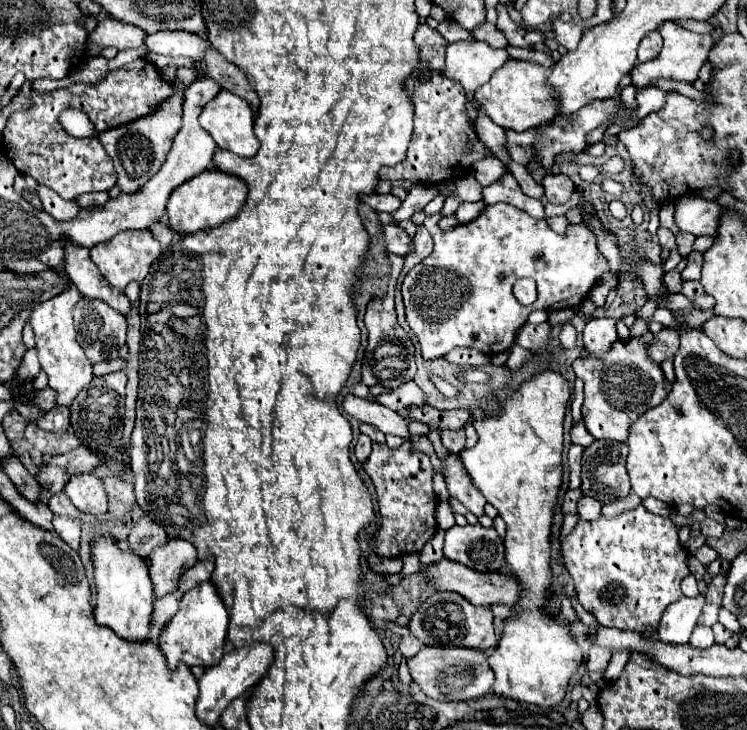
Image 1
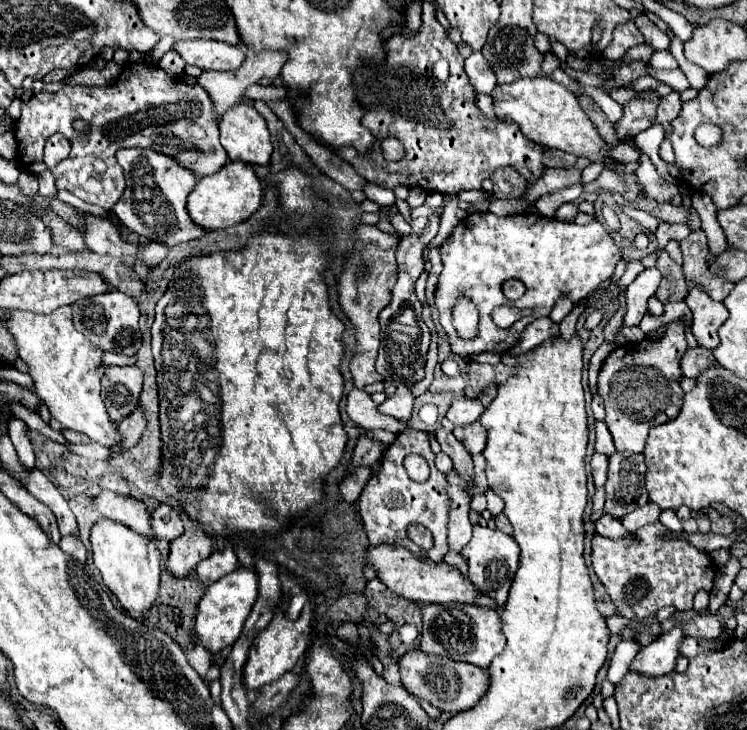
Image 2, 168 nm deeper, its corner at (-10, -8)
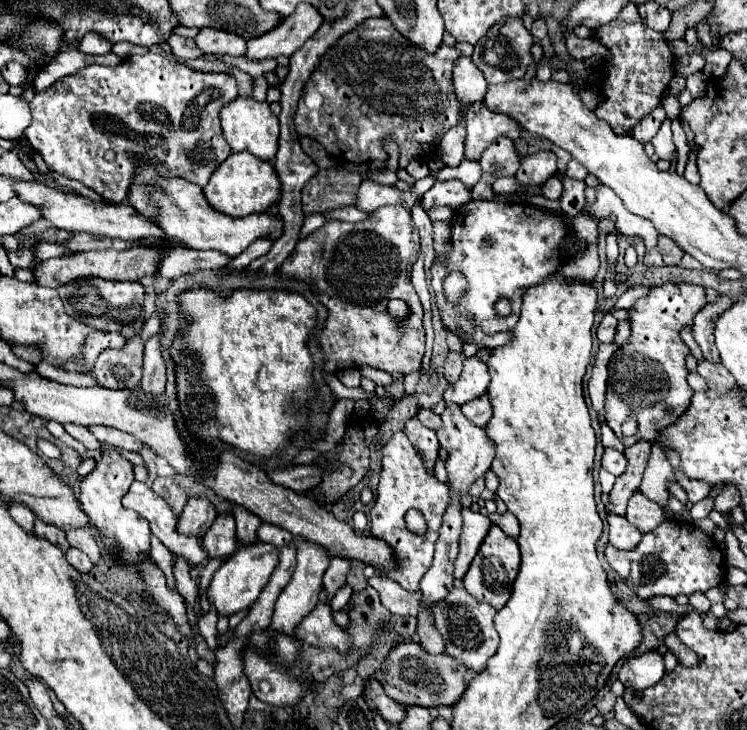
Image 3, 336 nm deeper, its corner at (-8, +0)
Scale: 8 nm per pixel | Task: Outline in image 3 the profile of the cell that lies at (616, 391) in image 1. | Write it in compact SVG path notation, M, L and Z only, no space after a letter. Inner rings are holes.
M663 284L663 286L653 286L645 298L639 298L631 308L629 308L629 324L631 324L631 340L627 346L619 348L611 362L609 362L609 388L607 388L607 424L615 432L617 438L625 442L625 446L633 446L637 440L647 440L653 442L653 436L657 436L657 428L667 428L669 424L675 424L679 416L685 414L685 408L689 408L689 400L693 396L693 390L687 384L687 368L685 368L685 358L689 356L687 344L681 340L681 330L693 326L695 314L707 304L705 300L705 288L695 286L695 284ZM671 406L675 412L667 414L665 408ZM681 408L681 412L679 412ZM629 414L635 414L639 420L639 432L633 438L627 438L621 434L621 424Z

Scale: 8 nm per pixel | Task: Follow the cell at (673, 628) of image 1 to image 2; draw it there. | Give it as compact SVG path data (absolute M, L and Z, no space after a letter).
M677 626L659 638L655 638L651 644L643 646L641 652L635 656L631 670L641 672L645 676L663 676L675 670L677 658L681 656L679 646L685 638L685 632Z

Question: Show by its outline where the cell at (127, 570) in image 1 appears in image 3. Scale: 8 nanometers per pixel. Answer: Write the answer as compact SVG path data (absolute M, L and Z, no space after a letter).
M101 452L95 468L81 482L81 492L79 492L83 510L89 514L91 522L99 530L101 540L105 544L115 544L115 552L127 564L133 564L141 552L149 552L149 536L151 536L147 520L141 514L121 504L121 498L125 496L133 480L135 480L133 464L127 458L123 458L117 452Z

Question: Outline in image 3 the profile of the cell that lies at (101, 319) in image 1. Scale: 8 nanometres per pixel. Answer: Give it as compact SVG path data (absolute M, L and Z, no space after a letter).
M81 278L73 280L59 288L59 296L65 302L65 310L69 316L79 318L83 324L103 330L103 332L119 332L127 340L137 336L145 324L143 314L143 296L145 286L139 282L115 282L101 278Z

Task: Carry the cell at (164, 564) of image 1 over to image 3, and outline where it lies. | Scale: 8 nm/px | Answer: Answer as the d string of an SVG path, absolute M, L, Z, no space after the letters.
M193 496L187 500L181 516L179 516L179 532L183 534L199 534L203 536L205 530L213 524L217 512L215 506L205 496Z

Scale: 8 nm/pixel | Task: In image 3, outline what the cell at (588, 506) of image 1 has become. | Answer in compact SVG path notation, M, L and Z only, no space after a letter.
M607 514L607 522L609 522L609 544L619 548L619 550L633 550L639 540L641 540L641 532L627 522L627 518L617 516L617 514Z

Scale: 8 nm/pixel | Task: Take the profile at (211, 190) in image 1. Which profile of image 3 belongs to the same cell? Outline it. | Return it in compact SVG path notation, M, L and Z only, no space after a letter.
M241 152L231 154L229 160L217 168L203 192L215 210L241 218L255 212L267 212L273 204L277 204L281 198L281 180L269 162L257 160L251 152Z

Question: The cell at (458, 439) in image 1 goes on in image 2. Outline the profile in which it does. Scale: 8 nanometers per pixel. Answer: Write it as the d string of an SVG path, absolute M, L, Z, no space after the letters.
M479 422L469 424L469 426L465 426L465 428L457 426L457 428L453 430L453 434L455 434L455 438L457 438L471 454L483 452L485 442L487 442L487 432L485 432L485 428L483 428Z

